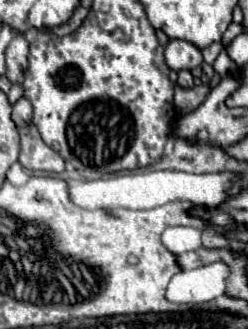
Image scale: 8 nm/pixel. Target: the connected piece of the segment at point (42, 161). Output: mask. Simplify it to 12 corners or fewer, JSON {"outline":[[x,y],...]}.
{"outline":[[35,130],[21,134],[19,162],[27,170],[63,172],[65,160]]}

